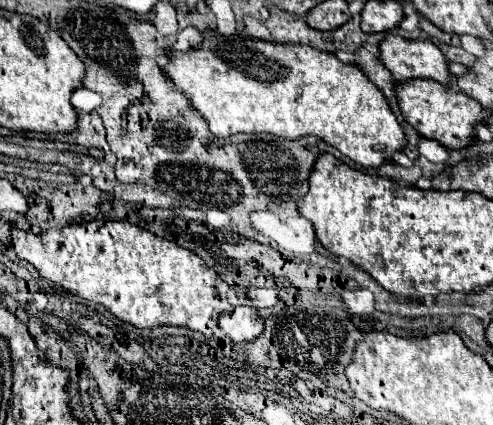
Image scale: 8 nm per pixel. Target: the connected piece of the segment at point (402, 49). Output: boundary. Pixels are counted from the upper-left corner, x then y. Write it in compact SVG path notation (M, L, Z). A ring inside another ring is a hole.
M390 34L380 42L380 60L400 84L414 78L430 78L444 86L452 82L448 58L430 40L406 40Z

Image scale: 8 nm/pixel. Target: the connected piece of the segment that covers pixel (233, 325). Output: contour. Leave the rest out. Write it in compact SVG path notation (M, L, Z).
M236 306L230 314L222 314L218 326L234 340L254 340L264 330L264 320L260 318L258 310L252 306Z

